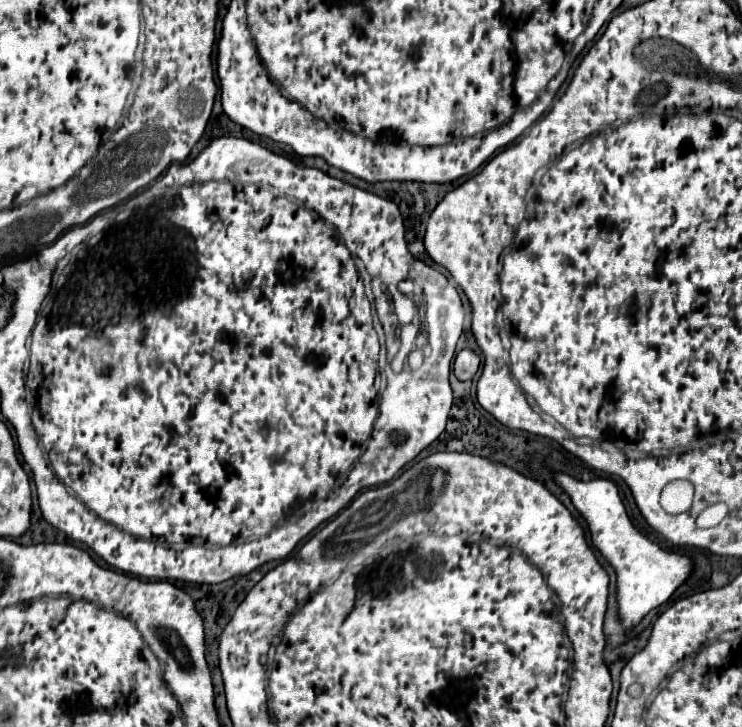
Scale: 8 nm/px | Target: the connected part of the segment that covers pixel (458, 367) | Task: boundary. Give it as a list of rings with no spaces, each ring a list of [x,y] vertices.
[[[460,350],[456,354],[456,360],[454,360],[454,374],[458,380],[472,380],[474,374],[478,372],[478,366],[480,366],[480,358],[476,352],[472,350]]]

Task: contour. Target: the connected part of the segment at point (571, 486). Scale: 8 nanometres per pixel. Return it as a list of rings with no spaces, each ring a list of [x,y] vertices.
[[[556,472],[554,480],[570,496],[572,504],[586,520],[592,534],[592,544],[616,570],[618,618],[624,630],[632,630],[650,610],[664,604],[674,594],[674,590],[690,578],[694,562],[688,556],[662,549],[650,542],[646,536],[642,536],[630,522],[626,508],[618,496],[618,488],[612,480],[596,478],[590,482],[582,482],[564,472]]]

